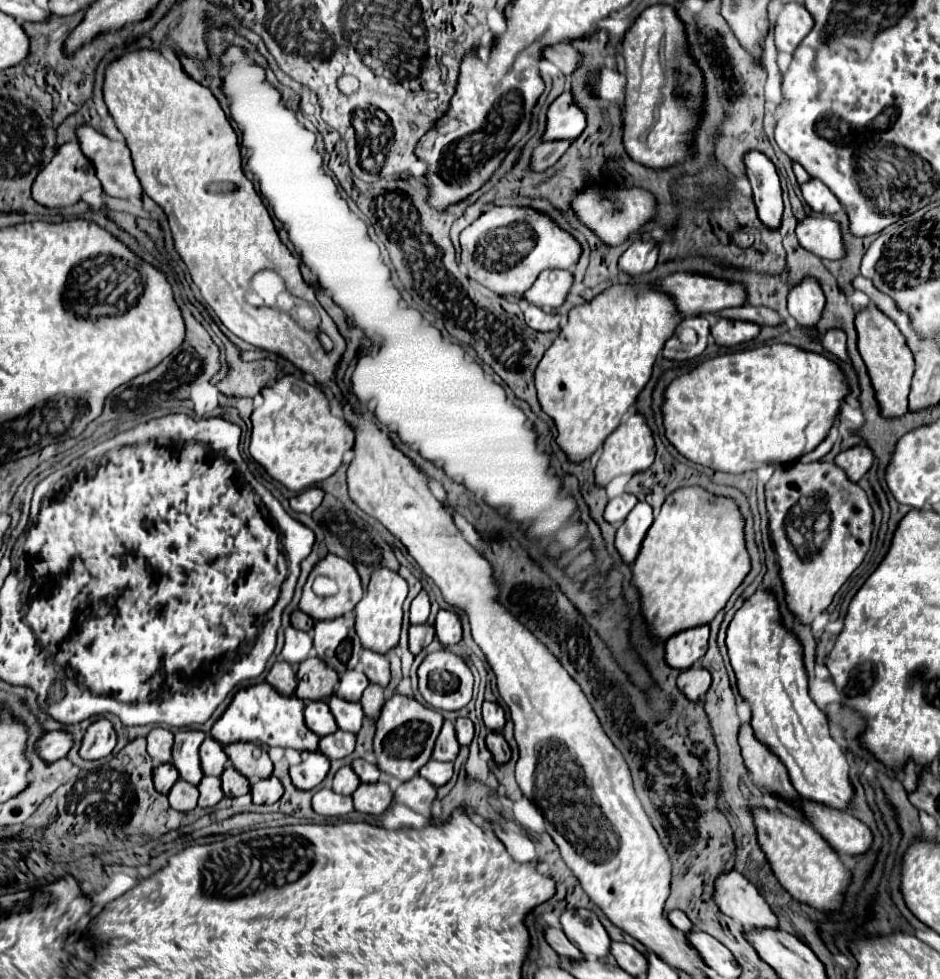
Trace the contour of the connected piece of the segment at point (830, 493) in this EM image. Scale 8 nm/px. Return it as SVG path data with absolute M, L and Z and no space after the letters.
M794 462L788 466L778 466L774 476L766 482L766 506L770 512L770 528L780 562L780 578L784 578L786 606L800 624L812 626L814 618L830 606L834 594L860 566L870 548L872 508L868 504L866 492L858 484L852 484L834 462Z

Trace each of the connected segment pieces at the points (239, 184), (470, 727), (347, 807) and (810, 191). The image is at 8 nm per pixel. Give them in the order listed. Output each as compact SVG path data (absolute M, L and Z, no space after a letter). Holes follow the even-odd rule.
M150 48L132 50L110 62L104 72L102 92L110 116L114 118L118 130L124 134L126 144L132 152L136 176L142 184L142 190L166 212L176 250L182 256L184 264L188 266L194 284L200 288L202 298L206 300L206 304L212 306L220 322L232 334L250 342L252 346L262 348L266 352L274 352L290 360L302 372L312 374L318 386L324 386L326 390L330 388L330 392L338 400L342 400L340 388L334 382L334 372L346 348L346 342L340 336L332 318L318 304L314 290L302 280L300 262L294 260L290 250L280 242L274 222L268 210L264 208L260 194L254 190L252 182L242 172L242 158L240 158L240 146L236 144L238 142L236 132L230 126L226 114L222 112L218 100L212 96L212 92L202 84L198 84L188 74L184 74L180 68L176 68L168 58L162 56L162 52ZM264 268L280 272L280 276L286 280L288 292L312 302L318 308L322 316L318 330L306 332L286 312L280 312L278 308L256 308L246 302L244 294L250 286L252 276Z
M458 718L454 726L456 726L458 742L462 746L468 746L472 742L472 738L474 738L474 724L472 724L472 720L470 718Z
M322 788L314 794L312 808L322 816L344 816L354 810L354 804L350 796L340 796L330 788Z
M816 178L810 180L808 184L802 184L802 196L806 204L820 214L836 214L842 208L836 196L828 190L828 186Z

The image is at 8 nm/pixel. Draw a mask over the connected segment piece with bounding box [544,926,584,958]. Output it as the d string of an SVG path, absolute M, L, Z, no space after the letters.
M546 926L544 938L546 938L546 942L548 942L560 956L564 954L566 958L584 958L584 954L582 954L576 946L572 946L572 942L564 936L564 932L562 932L560 928Z

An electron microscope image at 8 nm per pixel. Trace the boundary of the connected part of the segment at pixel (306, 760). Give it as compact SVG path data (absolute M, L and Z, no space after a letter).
M302 752L300 764L290 766L290 778L298 790L312 790L326 778L328 770L330 760L322 752Z

